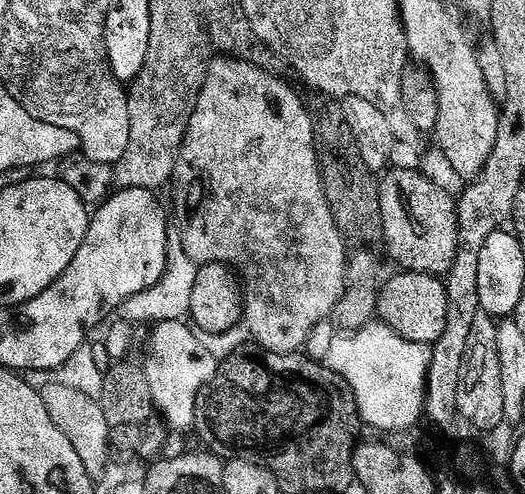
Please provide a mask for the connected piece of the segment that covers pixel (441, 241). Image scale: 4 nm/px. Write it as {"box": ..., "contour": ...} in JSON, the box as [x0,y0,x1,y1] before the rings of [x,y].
{"box":[380,169,456,276],"contour":[[[392,169],[380,179],[382,239],[383,242],[388,242],[388,255],[397,263],[397,268],[417,271],[423,275],[447,276],[448,270],[454,265],[456,256],[456,204],[455,198],[434,185],[434,182],[428,180],[419,169]]]}

